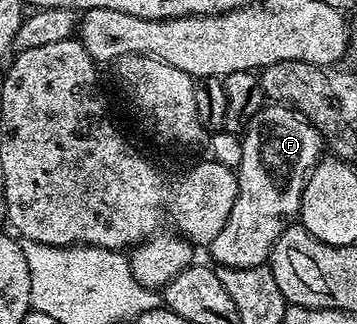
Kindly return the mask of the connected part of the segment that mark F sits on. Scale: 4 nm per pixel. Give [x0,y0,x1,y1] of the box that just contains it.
[209,106,325,269]

